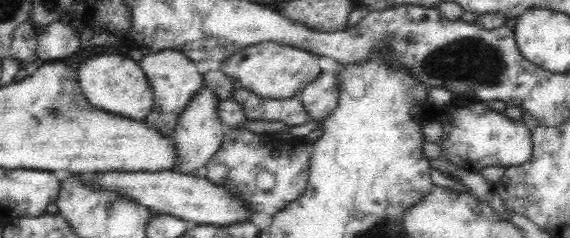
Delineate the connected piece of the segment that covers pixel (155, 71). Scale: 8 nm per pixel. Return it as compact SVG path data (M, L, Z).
M168 48L161 49L157 53L150 52L138 63L152 88L152 93L154 93L152 112L142 121L160 131L162 135L171 136L182 111L187 107L192 97L204 88L203 76L197 72L196 64L188 59L188 55L184 55L178 49Z

